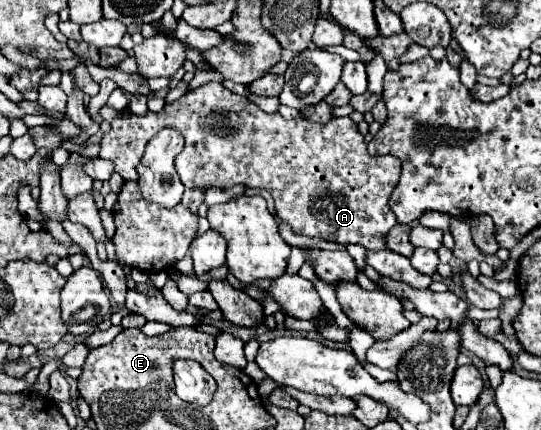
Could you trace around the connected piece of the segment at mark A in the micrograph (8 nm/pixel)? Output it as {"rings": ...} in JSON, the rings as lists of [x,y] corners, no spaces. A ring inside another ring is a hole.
{"rings":[[[208,83],[188,91],[174,103],[166,103],[158,113],[146,111],[146,115],[134,115],[128,111],[124,117],[116,117],[112,121],[112,131],[104,133],[102,137],[100,157],[112,161],[116,165],[116,173],[124,181],[138,181],[136,165],[140,163],[150,137],[154,137],[154,133],[158,133],[162,127],[176,127],[186,139],[186,147],[178,155],[178,177],[184,187],[198,187],[204,191],[210,187],[228,189],[234,185],[266,189],[276,201],[276,213],[292,225],[294,233],[320,237],[342,245],[356,243],[366,249],[386,249],[386,233],[396,223],[396,215],[390,211],[388,199],[400,179],[400,161],[392,155],[372,157],[366,149],[364,137],[358,133],[358,127],[350,117],[336,117],[326,125],[304,119],[288,121],[280,113],[264,113],[258,105],[228,91],[220,83]],[[216,113],[222,117],[222,121],[228,119],[228,127],[210,125],[218,121],[214,119]]]}

